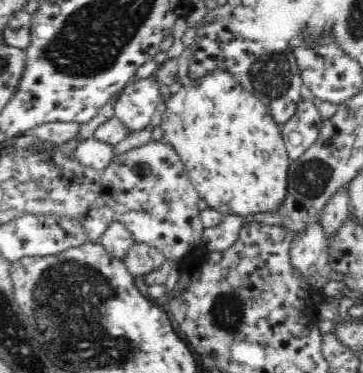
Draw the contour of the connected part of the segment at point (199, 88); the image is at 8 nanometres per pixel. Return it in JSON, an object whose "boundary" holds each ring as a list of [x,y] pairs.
{"boundary":[[[213,70],[209,72],[207,76],[198,78],[191,81],[185,81],[180,87],[173,90],[169,100],[161,107],[157,122],[159,123],[162,132],[163,140],[166,143],[171,143],[174,150],[178,152],[178,156],[185,166],[187,175],[190,178],[191,184],[199,193],[199,197],[208,204],[212,209],[215,209],[219,213],[227,215],[237,215],[237,217],[248,217],[253,215],[256,218],[262,218],[264,220],[270,219],[276,211],[283,204],[283,200],[287,197],[288,190],[288,175],[290,174],[290,162],[288,158],[288,152],[283,140],[282,130],[280,125],[273,116],[271,116],[269,107],[264,105],[252,92],[249,92],[245,87],[241,86],[241,83],[226,70]]]}

